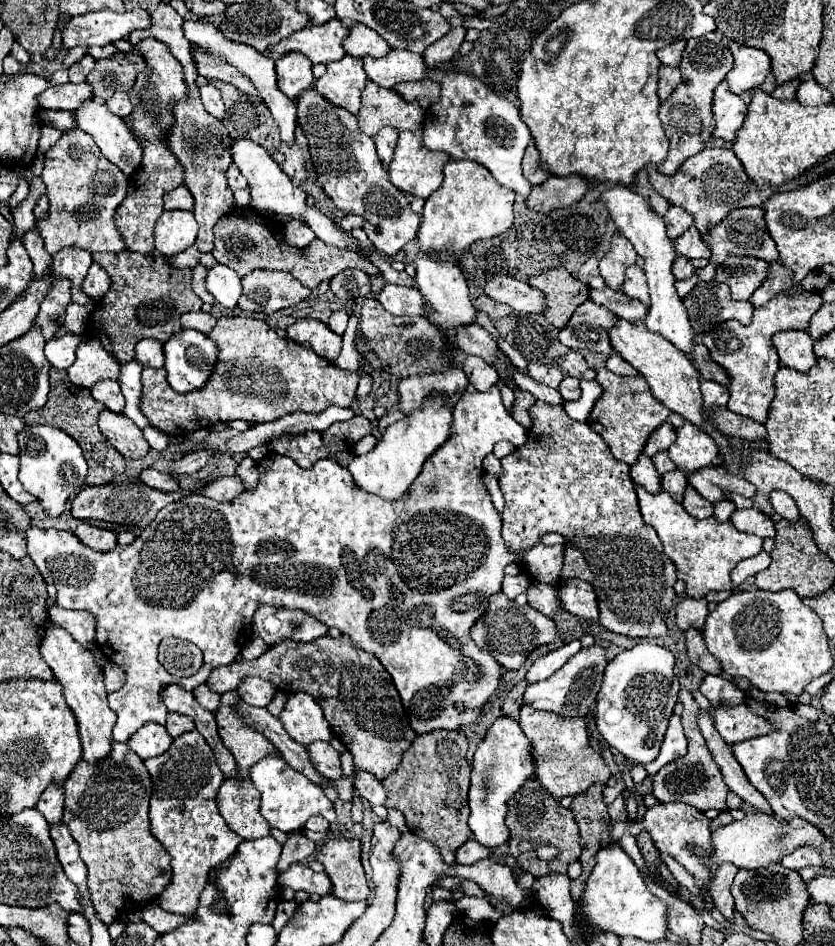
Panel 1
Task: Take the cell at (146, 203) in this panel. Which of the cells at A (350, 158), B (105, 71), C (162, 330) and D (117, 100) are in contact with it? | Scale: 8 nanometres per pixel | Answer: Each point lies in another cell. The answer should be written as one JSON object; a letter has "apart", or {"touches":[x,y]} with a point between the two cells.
{"A":"apart","B":{"touches":[141,71]},"C":{"touches":[137,251]},"D":{"touches":[132,104]}}

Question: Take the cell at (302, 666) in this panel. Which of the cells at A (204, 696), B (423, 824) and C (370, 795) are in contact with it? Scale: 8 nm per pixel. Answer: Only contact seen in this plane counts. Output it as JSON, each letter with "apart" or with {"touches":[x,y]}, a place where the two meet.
{"A":{"touches":[212,690]},"B":{"touches":[400,760]},"C":{"touches":[370,774]}}

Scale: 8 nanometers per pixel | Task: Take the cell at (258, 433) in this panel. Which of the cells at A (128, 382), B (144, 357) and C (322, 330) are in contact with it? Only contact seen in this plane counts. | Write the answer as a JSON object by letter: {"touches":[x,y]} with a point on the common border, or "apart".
{"A":{"touches":[141,398]},"B":{"touches":[154,367]},"C":{"touches":[319,355]}}

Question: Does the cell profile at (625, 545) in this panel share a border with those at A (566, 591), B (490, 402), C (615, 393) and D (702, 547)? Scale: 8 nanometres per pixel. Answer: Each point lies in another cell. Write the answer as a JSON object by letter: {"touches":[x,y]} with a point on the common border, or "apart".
{"A":{"touches":[593,590]},"B":{"touches":[504,541]},"C":{"touches":[607,444]},"D":{"touches":[655,532]}}

